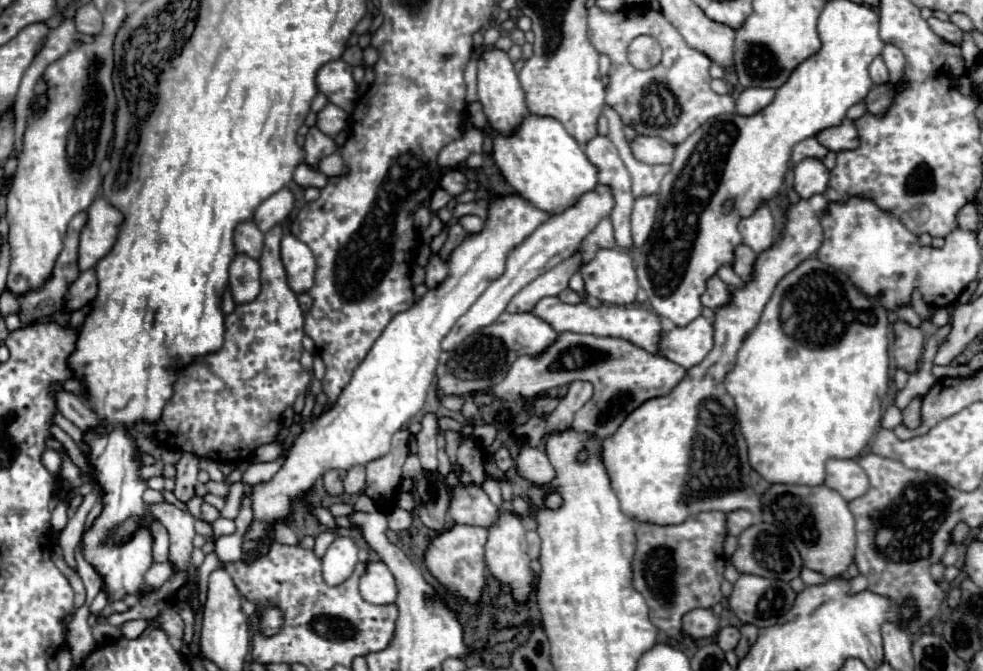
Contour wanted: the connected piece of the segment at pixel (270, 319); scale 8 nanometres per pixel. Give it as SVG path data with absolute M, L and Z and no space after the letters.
M277 224L265 234L263 252L259 258L265 260L261 262L261 294L253 302L237 304L237 308L225 316L225 342L221 350L199 356L191 360L191 364L179 368L179 380L175 380L173 384L173 396L165 404L161 418L155 422L135 422L131 426L135 434L151 436L165 448L177 448L181 452L191 452L199 458L211 458L215 462L235 462L249 458L255 452L255 448L275 440L283 410L291 406L299 394L307 394L307 388L311 384L311 372L305 370L299 362L303 352L301 340L305 336L305 312L301 310L295 292L287 284L285 266L279 258L281 238L281 224Z

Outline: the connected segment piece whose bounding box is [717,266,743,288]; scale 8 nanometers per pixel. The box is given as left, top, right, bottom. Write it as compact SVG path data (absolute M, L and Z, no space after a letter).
M721 266L719 268L719 272L717 272L717 276L723 280L723 282L727 282L729 286L743 286L743 280L733 272L733 268L731 266Z

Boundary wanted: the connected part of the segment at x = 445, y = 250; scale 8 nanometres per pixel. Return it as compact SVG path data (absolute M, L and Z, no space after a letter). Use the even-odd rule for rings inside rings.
M453 224L451 230L449 230L449 238L447 238L447 242L443 244L443 248L439 250L439 254L441 254L443 258L449 258L451 250L453 250L457 244L461 244L461 240L463 240L465 236L467 236L467 232L465 232L459 224Z

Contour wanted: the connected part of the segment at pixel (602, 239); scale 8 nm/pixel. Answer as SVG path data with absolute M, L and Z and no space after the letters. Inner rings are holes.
M605 218L605 220L601 220L601 222L597 224L597 228L581 242L579 250L581 250L583 262L589 262L599 248L613 248L613 246L615 246L615 240L613 240L613 236L611 236L611 218Z

